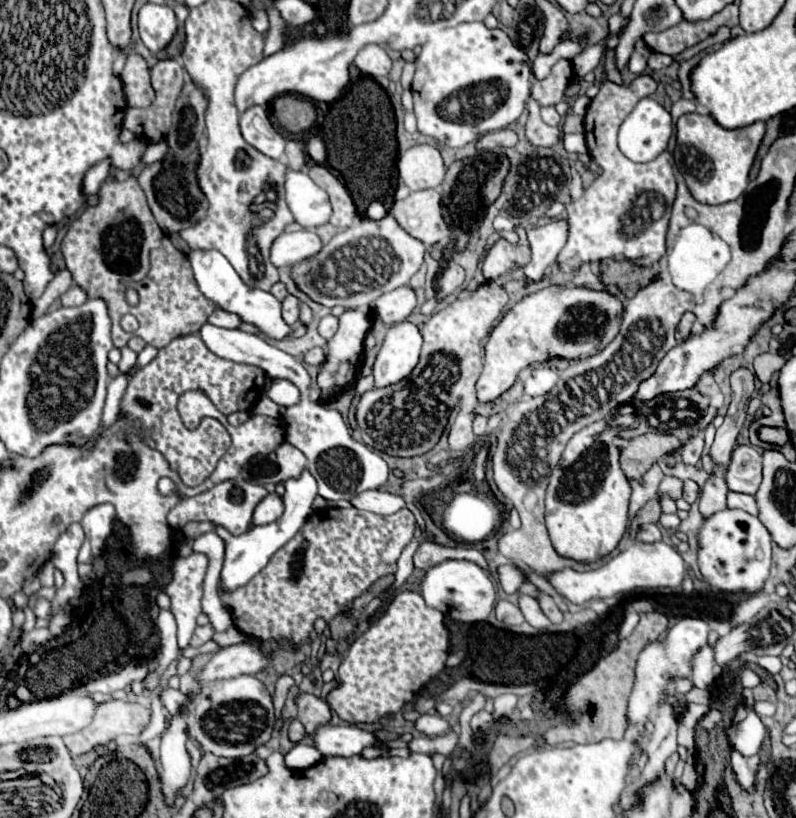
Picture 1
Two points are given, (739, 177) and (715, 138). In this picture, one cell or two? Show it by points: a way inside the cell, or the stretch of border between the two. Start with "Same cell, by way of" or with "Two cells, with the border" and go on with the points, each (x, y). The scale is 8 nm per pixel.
Same cell, by way of (733, 158)

